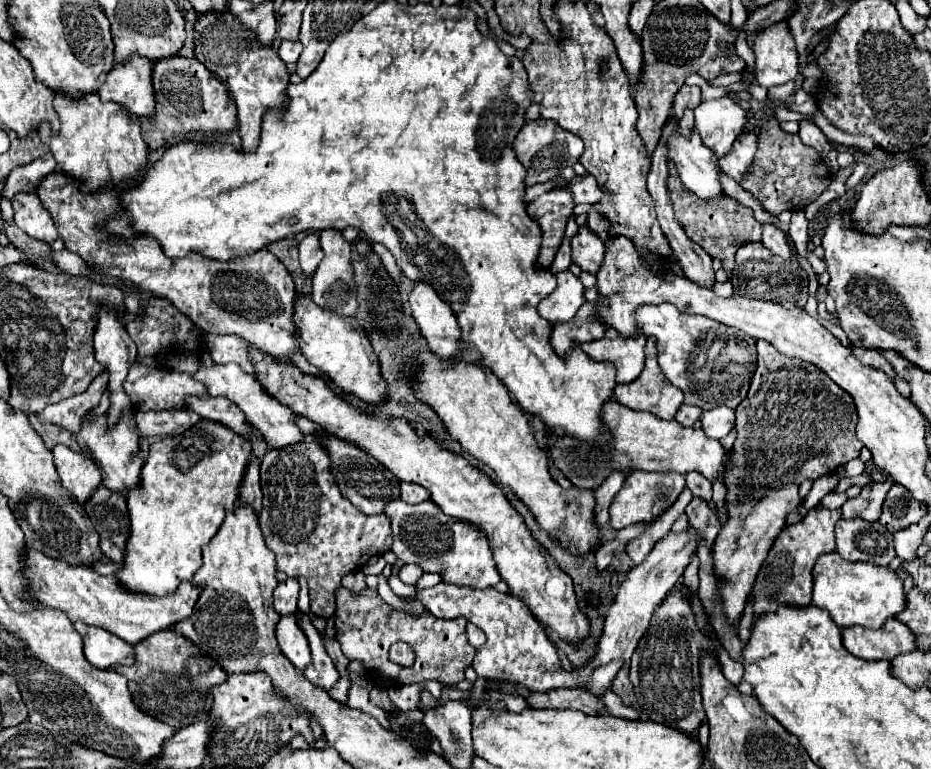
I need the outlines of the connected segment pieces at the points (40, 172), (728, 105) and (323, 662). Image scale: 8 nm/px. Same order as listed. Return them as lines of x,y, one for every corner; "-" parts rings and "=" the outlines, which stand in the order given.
46,153
44,157
38,157
33,162
12,169
6,179
6,187
4,187
4,197
12,199
16,193
26,191
26,193
34,193
40,179
44,175
52,173
56,169
56,161
52,157
52,153
=
728,97
708,101
702,99
694,113
702,141
718,157
730,151
734,139
744,131
746,125
746,111
=
300,609
294,613
298,619
300,629
304,631
308,643
310,643
310,651
312,651
312,661
310,665
304,669
304,677
314,683
316,687
322,689
330,689
336,681
338,681
338,671
332,663
332,659
328,657
324,643
322,643
322,633
312,625
312,619
308,613
302,613

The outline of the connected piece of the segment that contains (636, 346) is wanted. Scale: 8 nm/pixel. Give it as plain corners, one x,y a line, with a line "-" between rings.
608,329
602,339
580,343
580,349
594,361
608,361
616,367
616,383
632,383
644,369
646,337
630,339

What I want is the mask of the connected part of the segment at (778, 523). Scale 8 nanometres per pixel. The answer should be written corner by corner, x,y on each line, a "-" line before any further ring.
756,341
756,347
758,367
746,399
736,407
734,429
738,431
738,437
734,441
724,475
724,485
728,489
724,499
728,521
722,525
712,547
714,575
718,577
718,591
722,597
722,613
726,615
726,621
736,627
744,613
758,569
762,567
774,541
786,527
788,513
796,511
804,503
804,499
798,495
800,483
804,479
814,481
822,475
830,475
838,467
846,465
850,459
856,459
862,451
862,443
858,443
854,435
858,415
846,391
842,391
822,369
808,361
786,357
766,341

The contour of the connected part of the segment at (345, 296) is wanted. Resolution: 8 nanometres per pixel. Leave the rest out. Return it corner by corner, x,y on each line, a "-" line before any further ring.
326,229
320,233
320,245
324,251
324,259
320,261
314,277
312,277
312,301
322,309
330,309
338,315
352,317
356,313
356,285
352,277
352,243
344,239
342,231

